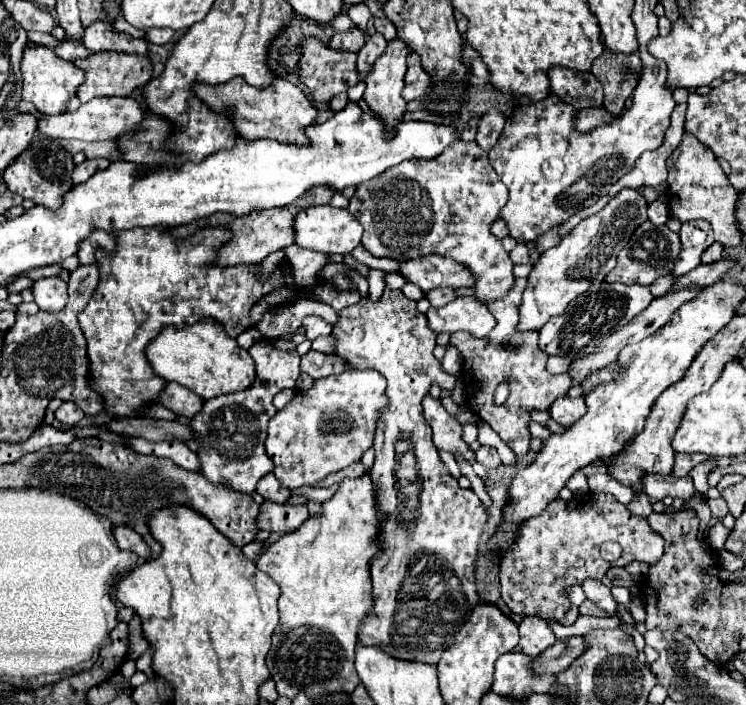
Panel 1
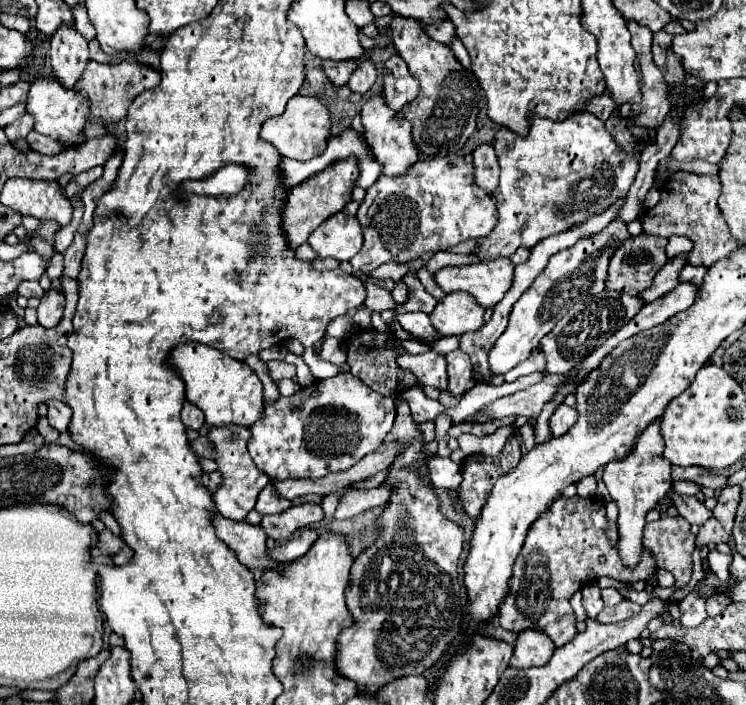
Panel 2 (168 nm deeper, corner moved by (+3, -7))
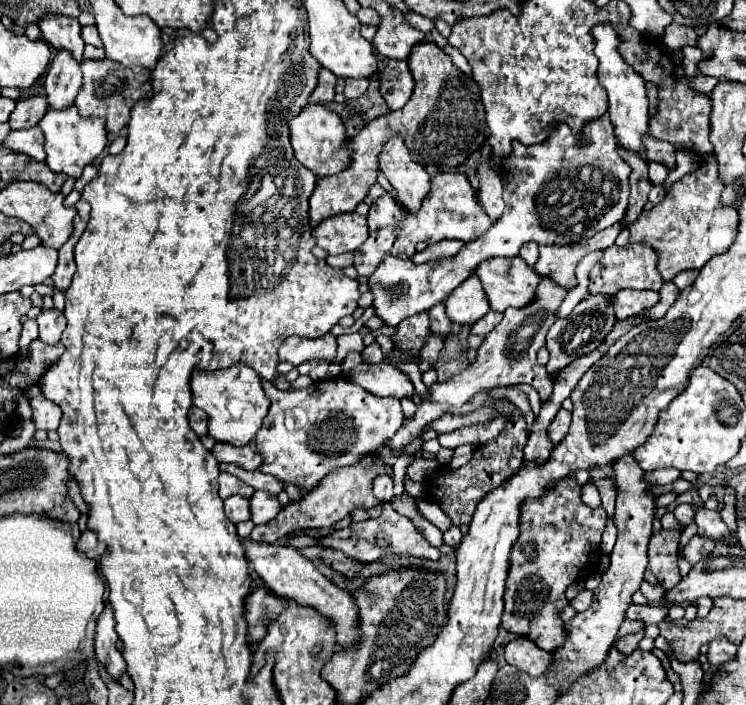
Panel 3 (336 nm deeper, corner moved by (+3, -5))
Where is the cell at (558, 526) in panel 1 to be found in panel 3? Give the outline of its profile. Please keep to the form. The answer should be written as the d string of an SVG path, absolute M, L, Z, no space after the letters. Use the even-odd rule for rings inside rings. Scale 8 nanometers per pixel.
M574 476L564 478L562 482L556 482L542 498L538 498L536 502L526 502L526 506L522 506L520 538L516 540L510 554L510 572L506 580L506 592L504 592L502 626L508 632L532 638L546 652L556 652L566 642L568 634L560 618L560 612L568 606L564 592L570 584L582 582L590 578L594 572L598 572L600 536L604 532L604 524L606 524L606 510L590 508L580 500L580 486L576 484Z

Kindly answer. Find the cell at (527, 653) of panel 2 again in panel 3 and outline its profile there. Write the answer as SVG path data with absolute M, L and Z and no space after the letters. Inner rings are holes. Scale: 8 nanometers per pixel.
M516 638L504 648L504 658L508 664L518 666L520 670L528 672L530 676L538 676L546 672L550 666L552 654L538 648L530 638Z

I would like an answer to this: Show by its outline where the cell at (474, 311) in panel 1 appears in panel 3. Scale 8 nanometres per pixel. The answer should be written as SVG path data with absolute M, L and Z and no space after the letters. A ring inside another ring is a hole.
M468 278L446 298L446 316L452 324L474 324L478 322L488 310L486 294L482 294L482 286L478 278Z

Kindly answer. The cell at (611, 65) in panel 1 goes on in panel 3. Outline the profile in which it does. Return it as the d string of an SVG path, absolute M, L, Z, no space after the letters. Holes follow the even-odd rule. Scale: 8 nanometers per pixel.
M618 146L618 154L632 168L632 174L630 174L630 204L628 204L628 210L626 210L626 226L628 226L642 212L642 206L648 200L648 192L652 188L652 182L648 178L648 162L644 158L640 158L640 154L626 150L622 146Z

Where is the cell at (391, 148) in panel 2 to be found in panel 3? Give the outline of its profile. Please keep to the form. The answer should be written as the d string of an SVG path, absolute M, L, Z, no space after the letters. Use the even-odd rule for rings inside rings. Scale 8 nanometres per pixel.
M396 136L384 144L378 156L380 170L398 192L398 200L408 210L418 210L422 198L430 192L430 176L422 164L414 162L404 138Z

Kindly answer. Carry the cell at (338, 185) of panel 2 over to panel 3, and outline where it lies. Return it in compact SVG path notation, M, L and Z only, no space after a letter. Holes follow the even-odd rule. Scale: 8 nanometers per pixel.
M418 42L410 56L408 66L412 70L416 88L412 98L402 110L388 112L366 124L352 140L348 148L352 150L350 166L336 176L318 178L314 194L310 196L310 226L316 228L324 218L352 212L358 202L364 200L368 188L376 182L378 154L390 136L402 134L412 158L422 166L436 166L436 170L454 170L466 160L468 154L480 148L486 138L486 112L480 100L480 88L472 76L460 72L448 54L442 52L434 42Z

